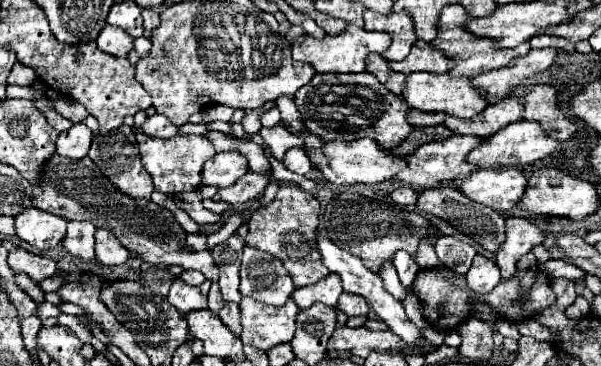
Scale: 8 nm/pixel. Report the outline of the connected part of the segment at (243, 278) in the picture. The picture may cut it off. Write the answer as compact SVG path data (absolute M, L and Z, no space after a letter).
M244 247L242 267L240 267L240 293L258 299L268 305L284 305L292 295L294 285L284 269L282 261L258 251L254 247Z

